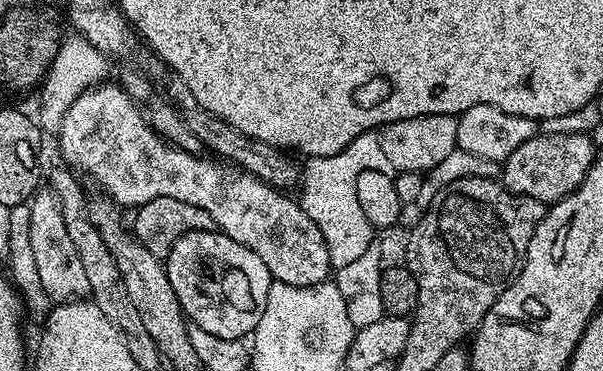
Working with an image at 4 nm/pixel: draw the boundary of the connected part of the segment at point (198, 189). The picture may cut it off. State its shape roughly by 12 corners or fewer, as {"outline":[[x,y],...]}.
{"outline":[[118,82],[58,124],[123,207],[175,197],[291,285],[328,282],[290,194],[168,143]]}

